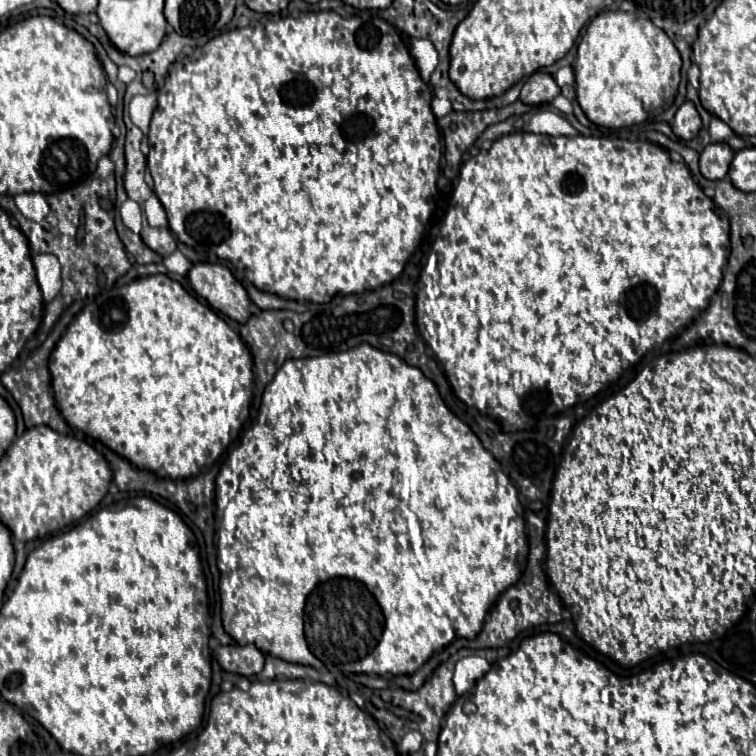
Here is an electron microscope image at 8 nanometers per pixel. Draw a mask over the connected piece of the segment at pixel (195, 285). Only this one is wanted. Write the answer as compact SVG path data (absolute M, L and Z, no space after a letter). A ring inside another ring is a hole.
M199 262L191 266L187 278L197 296L205 298L211 308L241 324L245 324L245 320L251 316L251 300L227 266Z

